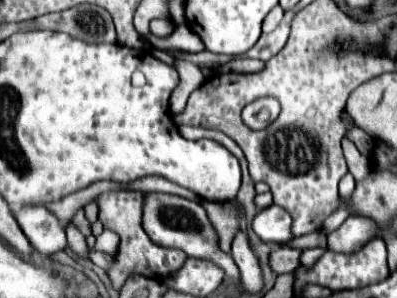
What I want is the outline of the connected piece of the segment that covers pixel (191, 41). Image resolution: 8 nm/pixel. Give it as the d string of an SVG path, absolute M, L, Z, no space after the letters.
M187 25L177 27L167 37L160 38L150 33L146 39L154 48L160 50L177 49L177 51L185 51L185 53L199 53L205 49L201 39L191 29L187 29Z

